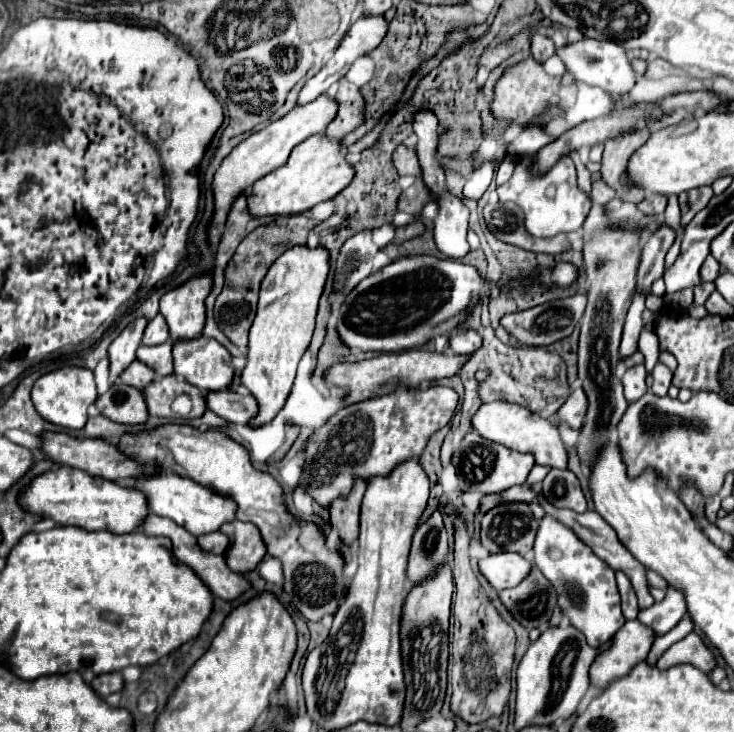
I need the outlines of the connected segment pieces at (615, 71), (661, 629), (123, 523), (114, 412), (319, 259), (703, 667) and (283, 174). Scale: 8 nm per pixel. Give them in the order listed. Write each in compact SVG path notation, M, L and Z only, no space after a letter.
M583 38L583 40L577 40L577 42L567 42L565 46L557 48L557 56L565 62L567 72L573 74L575 80L581 80L589 86L599 86L599 88L603 88L603 90L607 90L615 96L629 92L633 88L635 80L637 80L623 46L619 46L617 42Z
M669 588L667 596L663 602L655 602L649 610L641 610L637 620L643 622L643 626L651 628L655 638L667 634L671 628L675 628L679 624L679 620L685 616L687 606L685 606L685 598L681 592Z
M61 466L59 470L43 472L35 476L19 494L19 506L37 514L41 518L55 520L61 526L77 526L89 532L109 530L115 534L127 534L139 528L141 520L147 516L145 496L137 490L123 488L111 480L91 476L83 470Z
M117 380L103 396L95 400L97 410L121 424L141 424L147 420L147 404L137 388Z
M293 246L271 264L271 270L261 282L257 316L249 330L247 366L239 376L241 386L253 394L259 406L257 416L249 422L251 428L259 428L271 422L291 392L297 364L305 354L315 330L315 316L329 276L329 268L329 250L323 250L323 246Z
M691 632L683 640L675 642L657 660L657 668L659 670L669 670L671 666L677 666L677 664L691 664L691 666L699 668L701 672L709 672L711 668L715 668L715 656L703 644L703 640L695 632Z
M323 134L311 136L307 142L295 146L289 160L281 168L273 170L251 186L251 192L247 194L249 214L257 218L301 214L315 204L331 200L335 194L339 194L351 182L353 174L355 172L351 164L347 164L341 154L339 140L327 140Z

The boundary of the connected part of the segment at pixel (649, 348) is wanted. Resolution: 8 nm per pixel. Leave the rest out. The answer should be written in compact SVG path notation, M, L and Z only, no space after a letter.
M643 327L638 341L638 349L645 358L644 365L647 370L646 383L650 389L653 382L651 372L659 359L659 340L657 335Z

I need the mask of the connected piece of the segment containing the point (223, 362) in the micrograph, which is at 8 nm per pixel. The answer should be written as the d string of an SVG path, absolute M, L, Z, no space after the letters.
M193 338L191 342L175 342L173 344L173 372L187 380L189 384L207 390L225 390L231 384L233 378L233 366L231 366L231 354L213 338Z

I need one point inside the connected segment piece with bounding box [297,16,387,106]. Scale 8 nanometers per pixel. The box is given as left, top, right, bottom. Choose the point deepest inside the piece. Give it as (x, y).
(364, 34)

